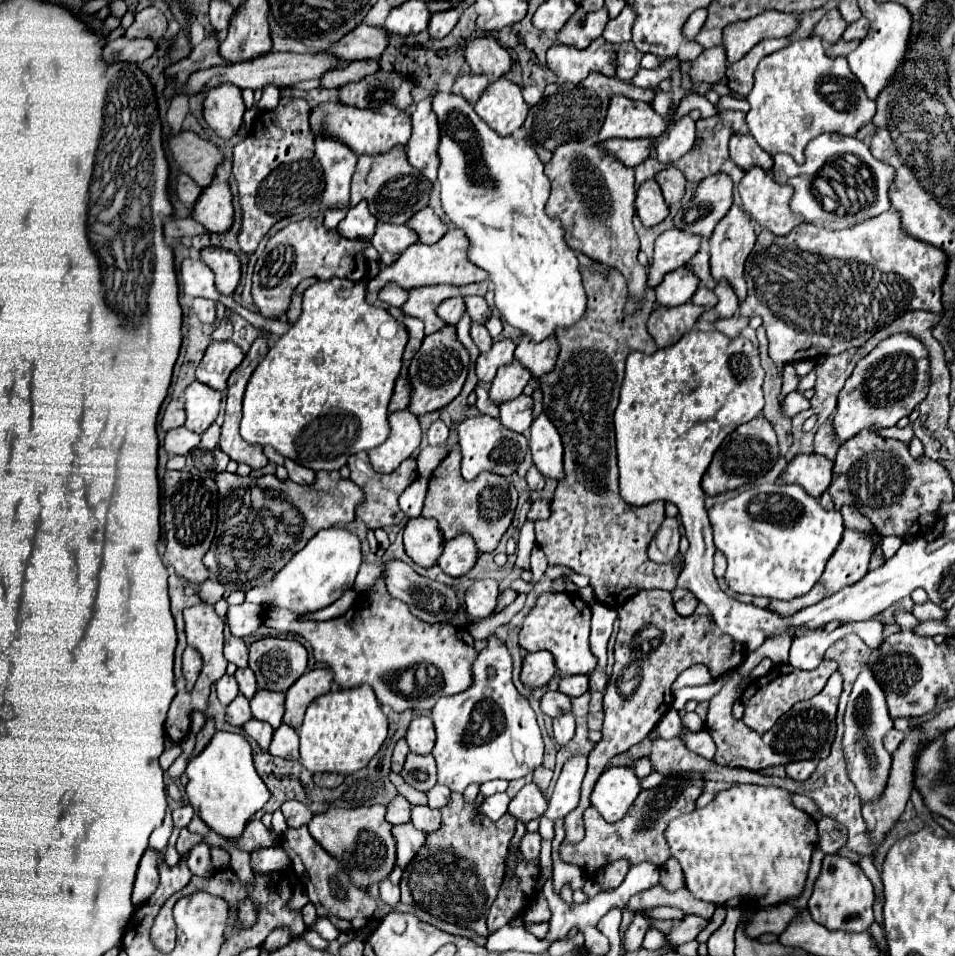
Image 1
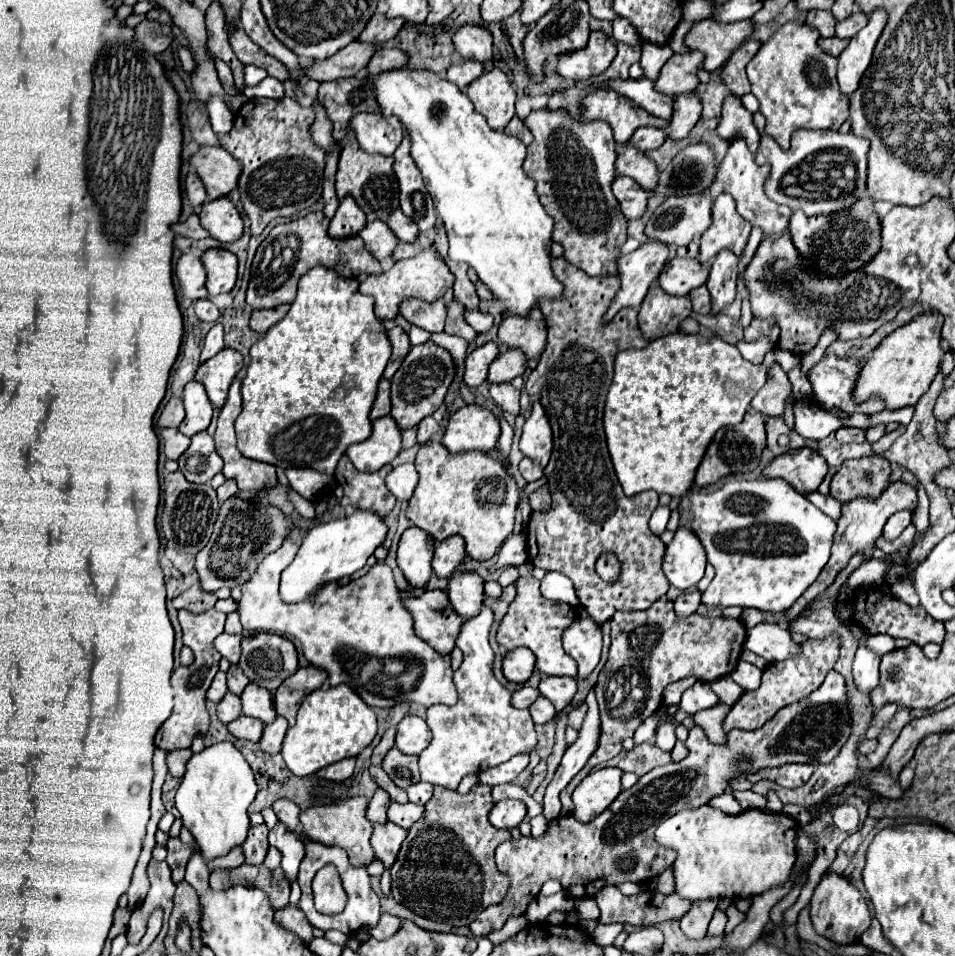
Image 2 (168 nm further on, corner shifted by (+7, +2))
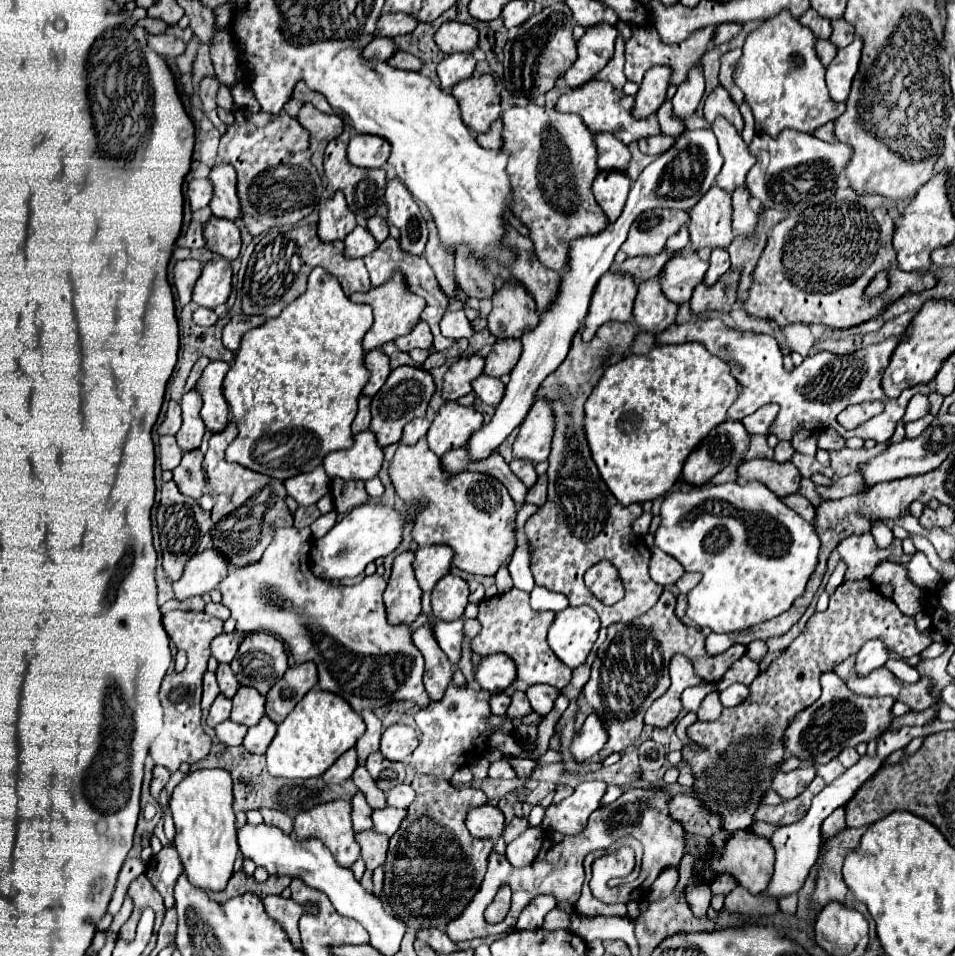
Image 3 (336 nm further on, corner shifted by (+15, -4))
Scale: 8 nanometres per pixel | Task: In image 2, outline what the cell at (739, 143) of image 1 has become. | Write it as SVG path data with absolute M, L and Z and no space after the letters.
M728 97L724 101L724 107L722 107L722 117L720 117L720 123L716 127L718 135L726 141L732 141L732 139L744 139L748 149L752 153L758 151L758 145L760 145L760 133L752 121L752 113L746 111L740 103L738 97Z

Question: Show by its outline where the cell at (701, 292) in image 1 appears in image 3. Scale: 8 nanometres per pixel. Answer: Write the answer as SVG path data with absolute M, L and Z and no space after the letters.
M730 267L724 277L720 277L714 285L700 283L690 299L690 307L694 313L710 313L710 311L730 311L736 303L736 291L740 281L740 269Z

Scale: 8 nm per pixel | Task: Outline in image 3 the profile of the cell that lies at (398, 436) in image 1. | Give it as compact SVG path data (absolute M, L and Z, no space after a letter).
M364 431L354 435L354 445L346 451L332 451L324 457L322 467L330 479L368 481L378 475L384 453L376 443L374 433Z

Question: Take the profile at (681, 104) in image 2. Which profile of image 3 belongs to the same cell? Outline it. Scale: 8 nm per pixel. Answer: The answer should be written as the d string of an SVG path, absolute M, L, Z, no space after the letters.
M696 65L688 71L688 77L678 85L676 95L672 97L674 113L680 119L686 119L696 111L702 95L704 95L704 75L702 75L702 67Z

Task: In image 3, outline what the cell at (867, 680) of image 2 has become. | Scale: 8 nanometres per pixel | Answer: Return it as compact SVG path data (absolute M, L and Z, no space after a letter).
M880 639L866 641L856 655L856 671L858 675L868 675L870 671L882 667L888 661L888 649Z

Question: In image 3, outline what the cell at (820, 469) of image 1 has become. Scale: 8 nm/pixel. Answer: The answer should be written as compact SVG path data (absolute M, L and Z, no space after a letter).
M750 459L738 465L738 477L748 481L760 481L778 497L786 497L798 491L800 473L792 463L776 463L772 459Z

